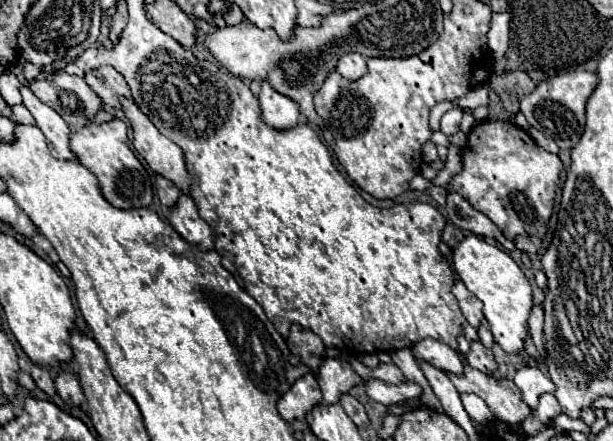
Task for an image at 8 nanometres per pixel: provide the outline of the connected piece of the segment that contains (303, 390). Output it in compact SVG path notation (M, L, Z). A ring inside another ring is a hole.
M305 373L303 377L299 377L291 389L279 399L277 409L281 413L281 417L285 421L293 421L293 419L305 419L305 415L317 405L321 403L321 391L317 385L317 379L313 373Z

